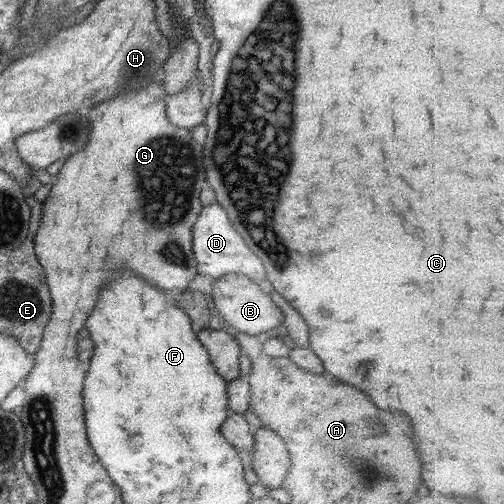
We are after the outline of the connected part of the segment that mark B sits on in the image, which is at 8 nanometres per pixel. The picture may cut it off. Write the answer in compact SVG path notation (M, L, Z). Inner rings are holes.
M236 273L224 275L216 279L211 294L214 298L214 308L219 314L218 320L226 322L235 331L263 337L268 330L277 329L284 324L284 313L280 307L274 304L270 295L262 292L259 282L253 281L250 277Z

